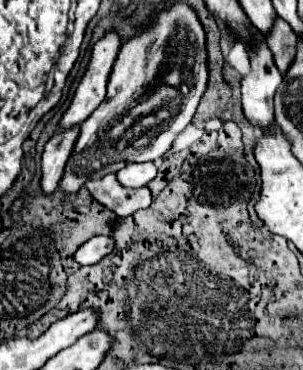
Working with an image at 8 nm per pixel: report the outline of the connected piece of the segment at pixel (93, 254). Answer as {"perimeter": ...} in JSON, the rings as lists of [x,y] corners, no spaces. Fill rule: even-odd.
{"perimeter":[[[98,235],[98,237],[92,237],[90,241],[86,241],[84,245],[80,245],[78,251],[76,251],[76,255],[74,255],[74,259],[80,265],[94,265],[102,257],[110,255],[110,251],[114,251],[114,239]]]}

